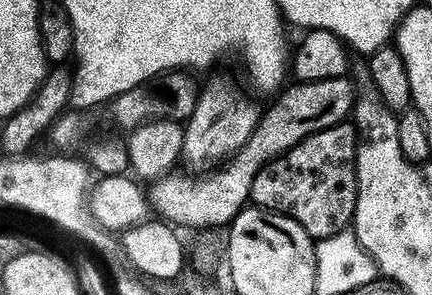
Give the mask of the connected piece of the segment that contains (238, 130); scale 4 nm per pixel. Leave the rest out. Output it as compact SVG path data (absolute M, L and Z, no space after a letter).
M214 75L208 78L199 88L192 115L183 126L183 164L202 169L212 161L220 163L235 156L258 126L261 110L260 105L257 106L244 94L234 93L234 83L228 76Z

